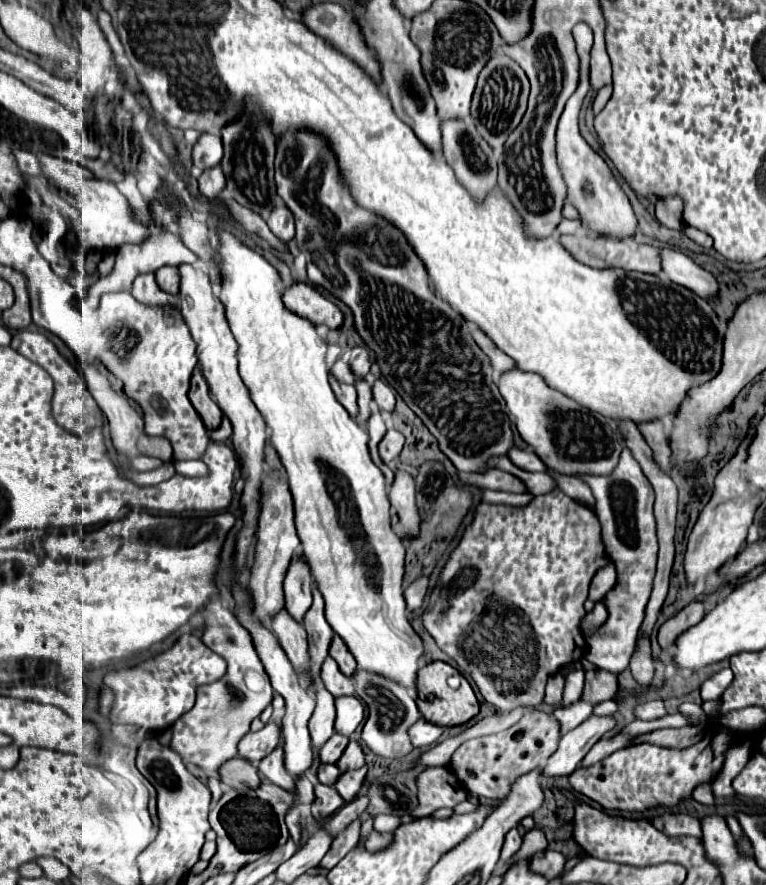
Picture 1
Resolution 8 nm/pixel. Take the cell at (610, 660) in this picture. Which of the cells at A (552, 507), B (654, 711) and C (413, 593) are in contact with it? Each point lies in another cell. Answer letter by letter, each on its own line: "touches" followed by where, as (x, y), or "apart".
A: touches (601, 535)
B: apart
C: apart

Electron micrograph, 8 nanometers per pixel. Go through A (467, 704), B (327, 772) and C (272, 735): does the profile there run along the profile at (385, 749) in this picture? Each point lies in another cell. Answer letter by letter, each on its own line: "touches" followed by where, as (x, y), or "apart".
A: touches (418, 707)
B: apart
C: apart

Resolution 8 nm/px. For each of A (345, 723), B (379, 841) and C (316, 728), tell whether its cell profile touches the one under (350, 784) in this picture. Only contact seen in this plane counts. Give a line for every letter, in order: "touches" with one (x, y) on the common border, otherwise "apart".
A: apart
B: apart
C: apart

